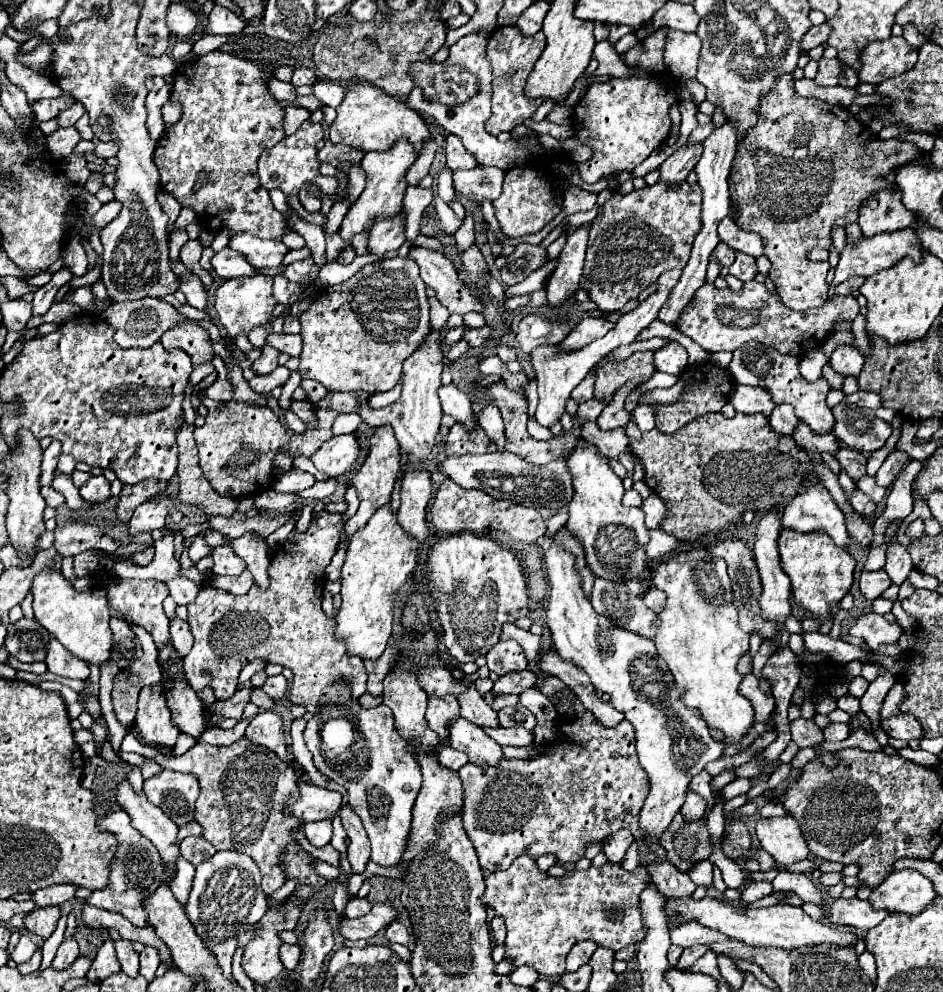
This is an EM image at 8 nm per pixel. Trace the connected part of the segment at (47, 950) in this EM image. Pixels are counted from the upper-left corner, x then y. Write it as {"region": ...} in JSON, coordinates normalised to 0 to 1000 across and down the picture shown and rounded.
{"region":[[[66,922],[62,928],[59,938],[45,953],[45,969],[42,977],[49,977],[54,974],[62,955],[68,947],[70,933],[71,923]]]}

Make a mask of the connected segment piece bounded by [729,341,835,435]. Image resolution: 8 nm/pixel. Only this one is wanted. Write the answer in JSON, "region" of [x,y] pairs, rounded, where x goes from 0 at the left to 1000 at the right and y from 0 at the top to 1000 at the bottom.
{"region":[[[794,344],[790,346],[790,350],[784,350],[782,354],[777,354],[777,364],[773,372],[775,372],[775,378],[782,382],[782,386],[811,390],[818,394],[822,406],[839,406],[843,410],[843,418],[849,424],[854,424],[864,436],[873,436],[873,439],[883,436],[885,420],[879,408],[875,406],[875,400],[879,396],[879,386],[873,380],[866,382],[864,386],[854,384],[847,376],[847,368],[849,368],[849,362],[845,362],[843,358],[828,358],[820,350],[811,350],[803,344]]]}

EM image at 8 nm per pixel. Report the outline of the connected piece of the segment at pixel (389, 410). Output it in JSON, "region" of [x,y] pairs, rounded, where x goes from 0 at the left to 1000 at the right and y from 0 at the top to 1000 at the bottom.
{"region":[[[457,334],[455,342],[434,358],[427,366],[427,396],[423,404],[419,404],[413,410],[406,412],[391,412],[389,408],[381,412],[379,400],[374,396],[347,396],[345,402],[338,404],[336,410],[351,410],[362,416],[381,416],[391,430],[396,428],[415,428],[419,432],[419,441],[425,449],[425,455],[432,457],[432,467],[429,467],[429,479],[425,483],[425,511],[421,515],[421,525],[423,529],[442,543],[446,555],[455,555],[459,549],[455,529],[451,525],[453,521],[453,507],[459,497],[459,487],[457,487],[457,475],[453,473],[453,463],[459,463],[461,457],[461,441],[468,430],[468,404],[463,402],[463,392],[468,390],[468,374],[470,374],[470,356],[466,352],[468,338],[463,334]]]}

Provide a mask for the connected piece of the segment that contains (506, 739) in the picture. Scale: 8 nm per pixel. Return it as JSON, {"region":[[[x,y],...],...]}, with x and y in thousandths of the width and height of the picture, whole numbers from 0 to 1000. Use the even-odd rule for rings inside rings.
{"region":[[[527,733],[527,735],[514,735],[521,745],[525,745],[529,751],[544,751],[544,753],[559,753],[565,751],[565,737],[557,737],[555,733]]]}

